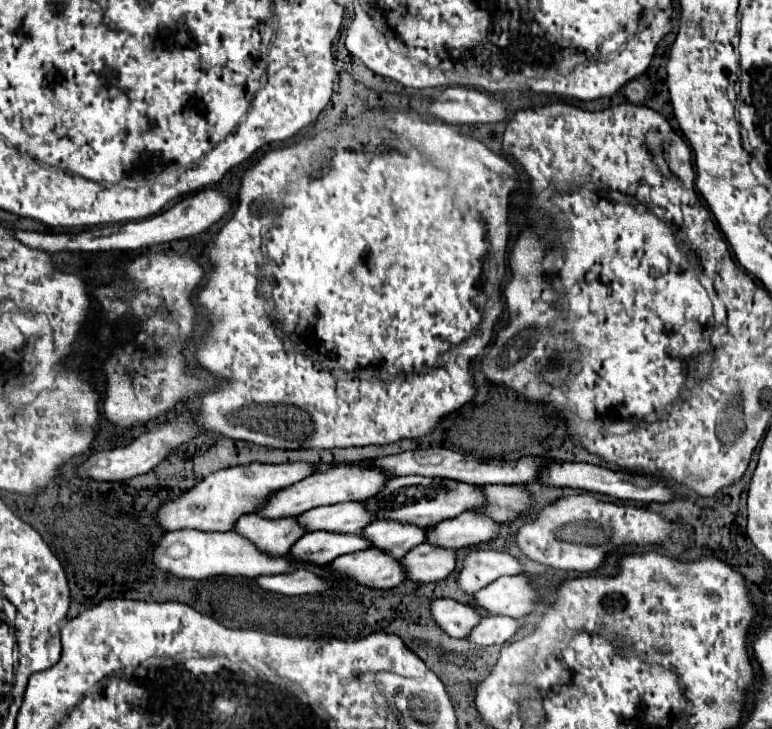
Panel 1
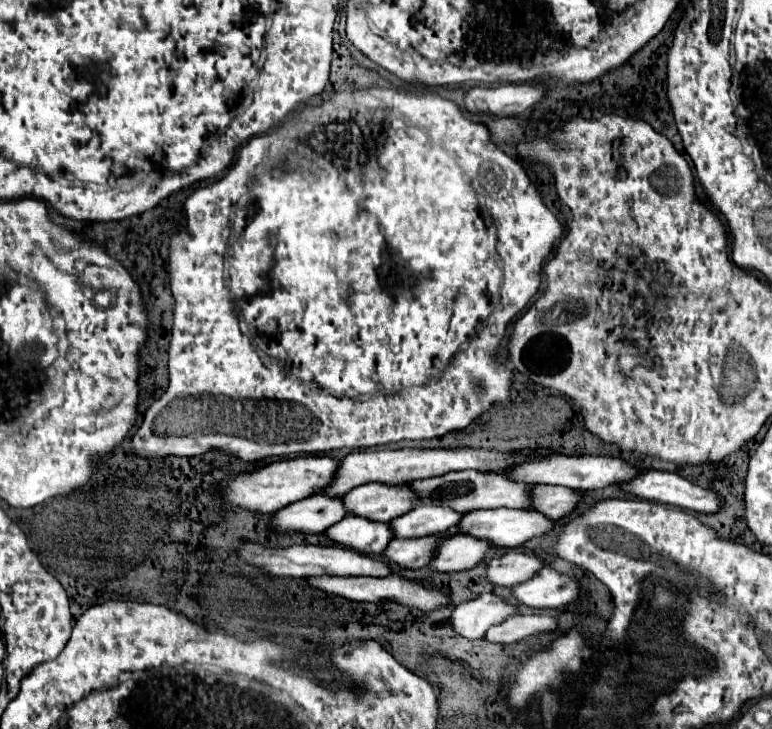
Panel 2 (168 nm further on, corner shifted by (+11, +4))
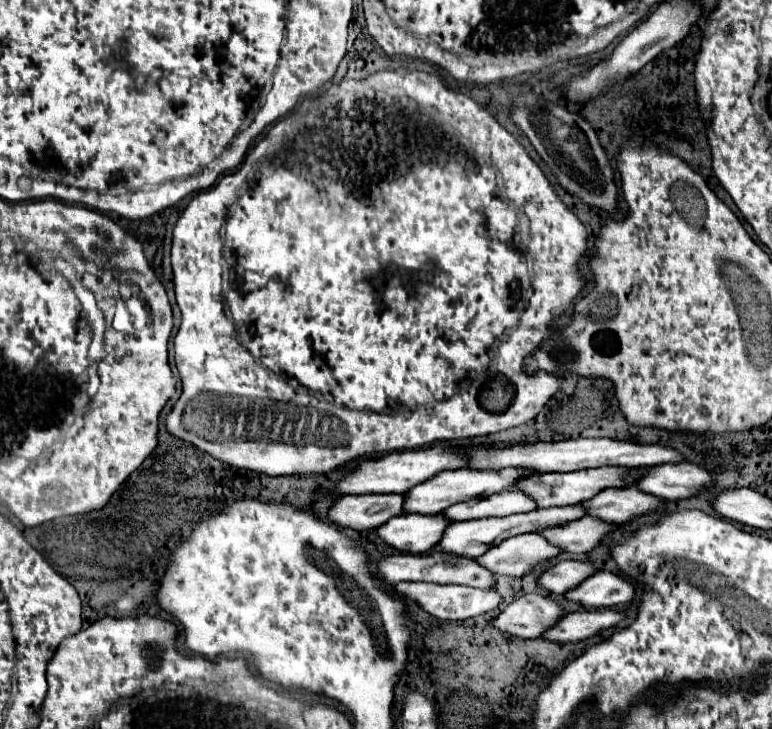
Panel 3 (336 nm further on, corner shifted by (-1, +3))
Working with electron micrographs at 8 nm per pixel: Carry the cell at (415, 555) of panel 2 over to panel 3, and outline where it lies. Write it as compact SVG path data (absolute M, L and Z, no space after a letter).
M572 504L572 506L562 506L562 508L540 508L540 510L534 510L534 512L512 514L512 516L504 516L504 518L480 518L480 520L454 522L444 532L444 538L436 546L436 550L444 550L444 552L458 554L458 556L468 556L468 558L474 558L474 556L478 558L478 556L482 556L482 552L488 552L490 548L498 546L506 538L512 538L512 536L518 536L518 534L540 532L542 528L562 526L562 524L578 520L584 514L586 514L586 510L582 510L582 504Z

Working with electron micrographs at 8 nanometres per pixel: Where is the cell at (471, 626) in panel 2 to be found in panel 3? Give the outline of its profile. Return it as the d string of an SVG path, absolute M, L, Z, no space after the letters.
M526 594L518 596L506 606L506 610L498 612L492 618L492 626L518 638L538 638L542 632L546 632L546 628L558 624L564 614L566 610L554 600L540 594Z

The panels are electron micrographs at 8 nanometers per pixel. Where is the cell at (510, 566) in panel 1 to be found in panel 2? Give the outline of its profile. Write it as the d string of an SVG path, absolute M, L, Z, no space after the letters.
M504 553L504 555L494 555L488 561L486 577L494 585L512 587L514 583L522 583L522 581L530 579L542 567L544 567L544 563L534 555Z

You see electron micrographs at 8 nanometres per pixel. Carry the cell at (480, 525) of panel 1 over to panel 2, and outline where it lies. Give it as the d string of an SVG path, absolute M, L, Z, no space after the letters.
M474 509L462 515L462 519L458 521L458 529L466 535L484 539L496 547L522 547L528 539L536 537L536 535L544 535L552 529L554 521L536 513L536 511L524 511L524 509Z

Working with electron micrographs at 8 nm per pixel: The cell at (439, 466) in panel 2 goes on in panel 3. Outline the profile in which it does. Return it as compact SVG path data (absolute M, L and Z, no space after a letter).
M576 438L564 442L536 442L536 444L518 444L512 448L474 448L470 452L470 468L534 468L538 472L574 472L586 468L600 468L600 466L626 466L626 468L650 468L658 464L680 464L686 458L662 444L636 444L636 442L620 442L608 438Z

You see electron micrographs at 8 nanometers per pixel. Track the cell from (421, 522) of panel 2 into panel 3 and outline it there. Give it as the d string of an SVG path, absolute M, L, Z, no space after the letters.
M506 490L488 498L468 500L466 504L454 504L444 514L458 522L458 520L474 520L474 518L488 518L488 516L510 516L518 512L532 512L536 510L534 498L526 496L522 490Z

